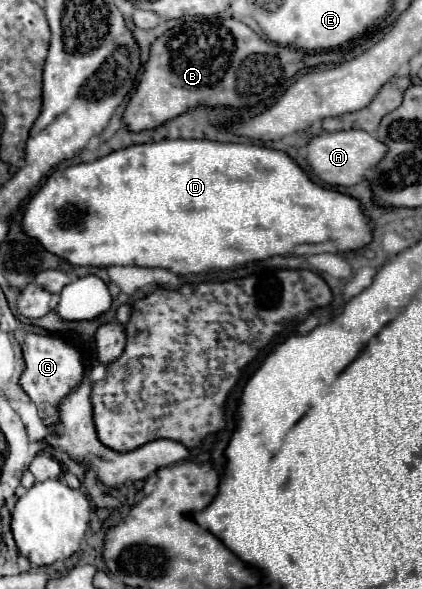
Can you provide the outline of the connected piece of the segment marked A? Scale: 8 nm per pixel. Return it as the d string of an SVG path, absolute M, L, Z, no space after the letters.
M358 128L340 130L340 132L326 132L322 136L312 138L312 142L308 144L308 162L312 166L315 179L331 187L346 188L362 182L366 178L366 172L370 172L384 156L386 156L386 146L382 146L382 142L378 142L376 136L368 134L366 130L358 130Z

